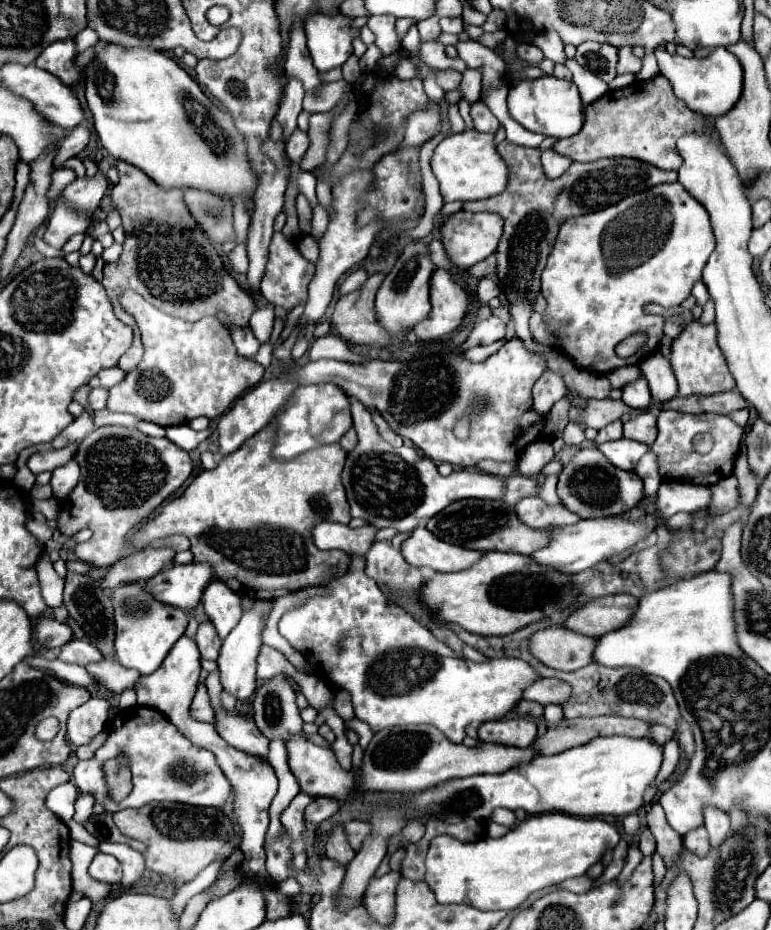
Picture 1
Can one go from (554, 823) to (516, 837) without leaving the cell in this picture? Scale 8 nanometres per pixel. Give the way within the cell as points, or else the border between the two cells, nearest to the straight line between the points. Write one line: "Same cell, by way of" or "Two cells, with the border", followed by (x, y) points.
Same cell, by way of (535, 831)

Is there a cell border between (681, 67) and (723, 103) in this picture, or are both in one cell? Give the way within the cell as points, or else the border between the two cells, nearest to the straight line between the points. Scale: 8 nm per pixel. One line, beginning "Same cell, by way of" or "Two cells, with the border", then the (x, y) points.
Same cell, by way of (703, 85)

